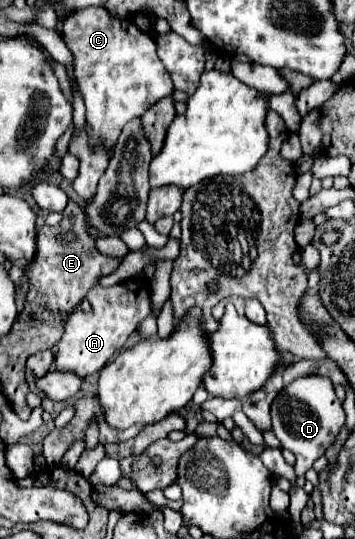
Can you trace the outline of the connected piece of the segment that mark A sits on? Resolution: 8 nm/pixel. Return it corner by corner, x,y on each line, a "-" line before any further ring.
129,279
115,287
97,285
87,293
87,301
93,309
89,313
75,309
65,323
61,341
55,345
55,369
73,371
79,377
101,371
101,367
107,365
109,359
125,345
127,337
137,329
137,325
151,315
149,285
145,281

